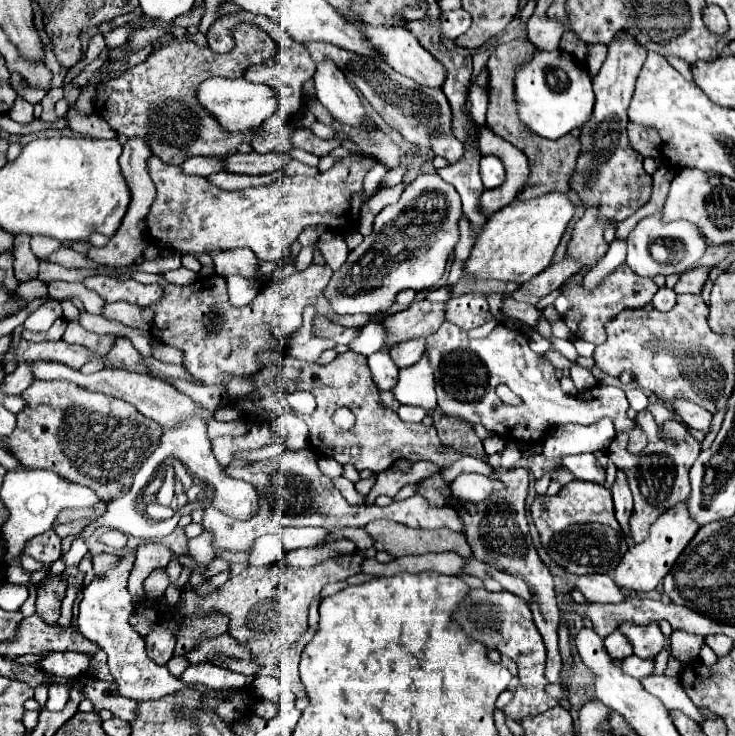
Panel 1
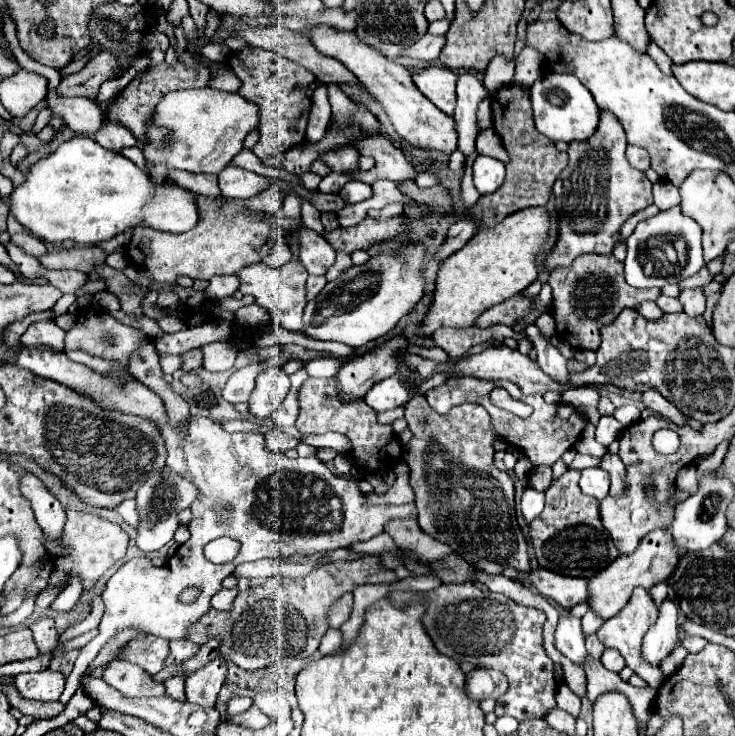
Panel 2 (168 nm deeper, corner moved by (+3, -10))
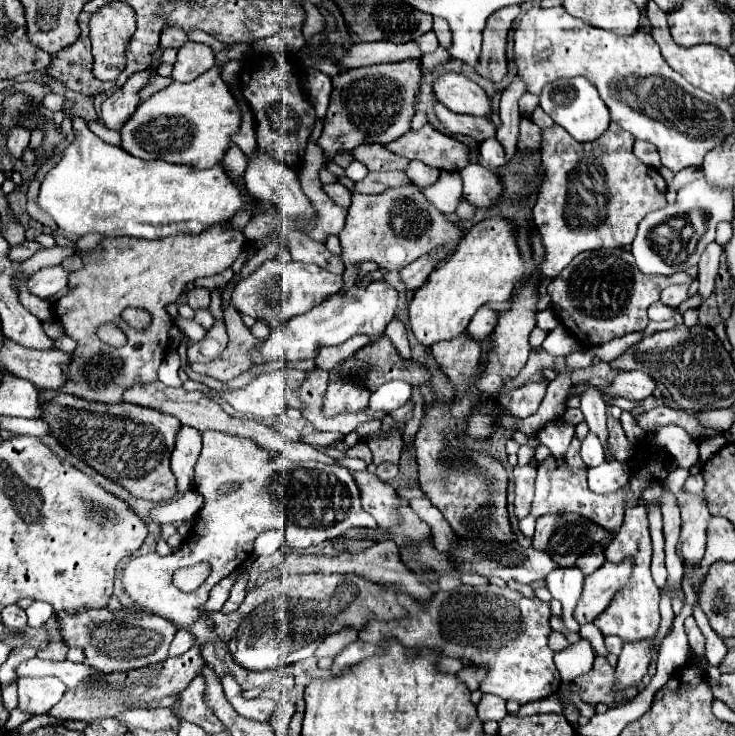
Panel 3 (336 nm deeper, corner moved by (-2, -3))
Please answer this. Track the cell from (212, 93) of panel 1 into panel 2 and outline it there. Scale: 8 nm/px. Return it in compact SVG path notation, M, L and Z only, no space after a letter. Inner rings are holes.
M210 87L176 90L164 96L150 116L146 126L148 142L144 144L146 164L152 170L154 180L162 180L166 170L220 174L220 170L224 170L242 150L246 134L254 128L258 128L258 108L240 94Z

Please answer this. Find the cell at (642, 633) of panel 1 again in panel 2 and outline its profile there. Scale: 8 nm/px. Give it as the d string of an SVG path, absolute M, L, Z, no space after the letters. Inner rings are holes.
M636 588L636 590L632 592L630 602L628 602L616 616L612 616L610 620L606 620L606 622L598 628L596 636L600 638L600 642L602 642L606 648L616 648L616 650L620 650L620 654L626 658L626 664L628 664L640 678L644 678L650 687L658 689L663 681L662 672L660 672L659 668L648 666L648 662L644 662L644 658L640 658L642 638L644 638L644 634L648 632L648 628L654 624L656 616L658 616L658 608L656 608L656 604L654 604L650 592L644 590L644 588Z

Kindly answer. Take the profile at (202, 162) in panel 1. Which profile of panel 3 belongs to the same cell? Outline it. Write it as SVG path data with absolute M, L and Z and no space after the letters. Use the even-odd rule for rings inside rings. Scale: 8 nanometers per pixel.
M335 181L335 183L325 183L325 185L323 185L323 191L325 191L337 205L349 207L349 203L351 203L351 191L349 191L345 185L341 185L339 181Z

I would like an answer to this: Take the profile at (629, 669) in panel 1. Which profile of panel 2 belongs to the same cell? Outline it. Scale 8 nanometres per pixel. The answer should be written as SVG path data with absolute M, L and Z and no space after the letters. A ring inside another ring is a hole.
M666 598L658 610L656 622L650 626L650 630L644 636L642 644L642 656L652 664L658 666L658 662L674 648L678 642L678 606Z

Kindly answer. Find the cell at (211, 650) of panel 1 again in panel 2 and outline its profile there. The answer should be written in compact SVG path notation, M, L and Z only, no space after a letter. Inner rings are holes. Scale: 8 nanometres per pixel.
M216 658L204 668L196 670L186 678L186 698L192 704L212 708L216 702L216 694L220 692L226 678L224 658Z

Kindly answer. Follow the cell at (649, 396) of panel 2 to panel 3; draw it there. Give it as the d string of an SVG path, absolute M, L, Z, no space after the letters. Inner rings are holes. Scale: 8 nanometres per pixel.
M627 371L627 373L619 373L617 379L607 389L603 389L603 395L625 397L631 401L643 401L643 399L651 397L655 389L657 389L657 385L647 373Z

